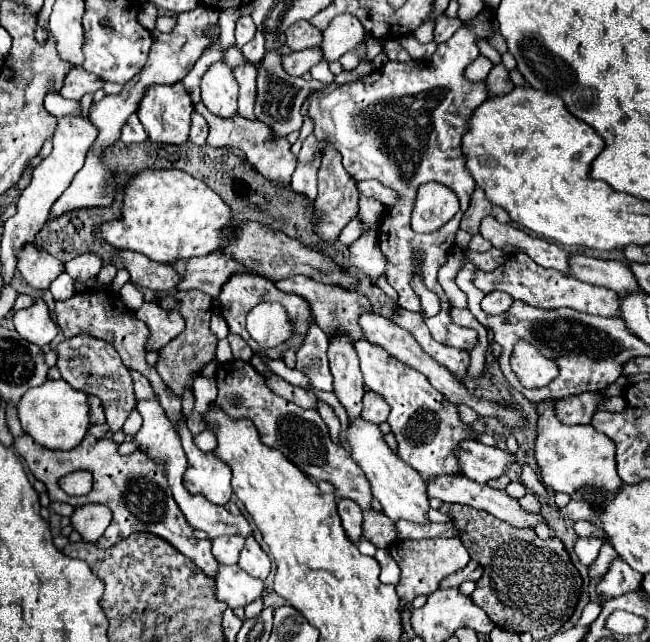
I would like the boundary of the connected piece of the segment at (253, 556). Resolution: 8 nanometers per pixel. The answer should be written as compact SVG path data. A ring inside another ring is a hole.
M250 535L246 539L246 545L240 553L240 561L238 565L252 577L258 577L258 579L266 579L268 573L270 573L270 557L262 551L262 547L258 545L258 541Z

